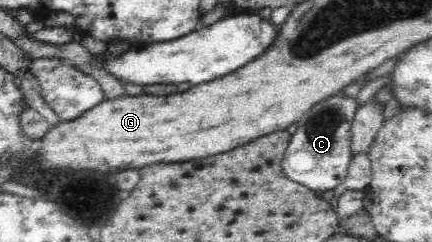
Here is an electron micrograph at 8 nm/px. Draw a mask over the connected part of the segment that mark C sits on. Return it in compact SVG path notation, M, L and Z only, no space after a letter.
M342 93L326 98L311 107L310 111L297 121L297 129L290 135L288 147L285 149L281 169L286 178L304 185L314 193L336 191L336 187L342 185L348 177L353 157L350 151L350 123L357 108L356 98L345 97Z

